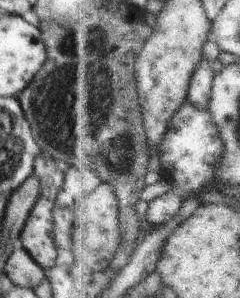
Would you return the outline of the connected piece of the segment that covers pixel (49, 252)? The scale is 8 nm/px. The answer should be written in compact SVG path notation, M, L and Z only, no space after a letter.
M41 194L19 236L19 243L45 271L54 268L64 258L59 253L53 237L54 206L52 198Z

